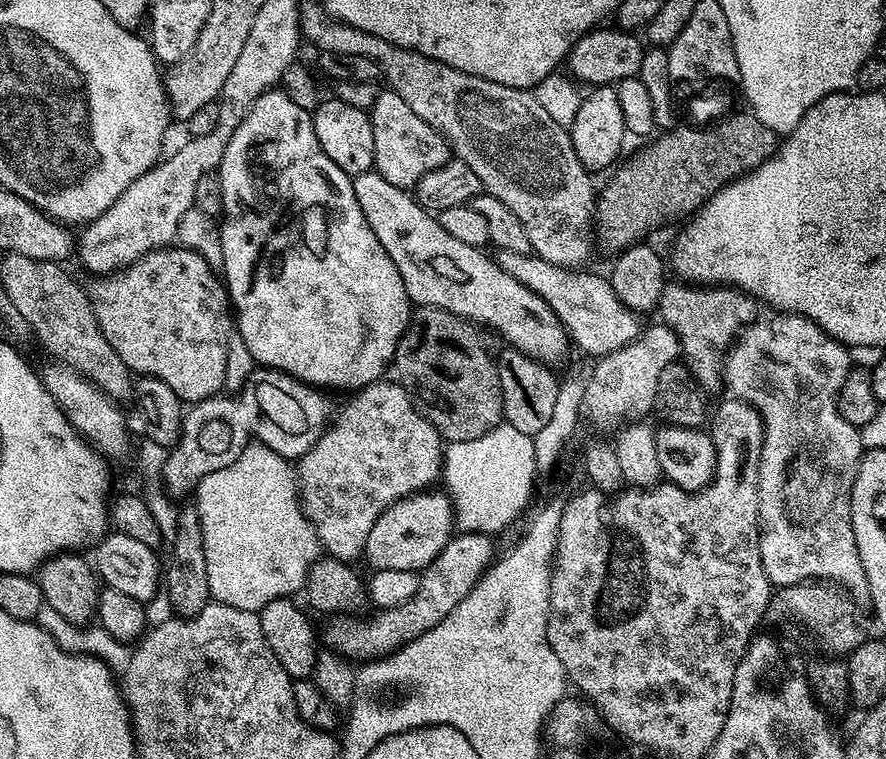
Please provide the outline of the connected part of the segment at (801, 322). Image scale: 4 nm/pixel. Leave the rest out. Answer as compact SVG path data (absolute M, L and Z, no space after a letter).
M776 314L773 320L760 320L749 323L741 331L737 341L728 350L724 358L723 387L729 388L731 395L738 400L745 400L747 404L756 409L759 419L764 422L764 445L760 455L760 553L762 566L768 575L768 581L776 588L789 588L792 584L803 584L806 580L819 580L831 582L833 585L845 589L849 596L857 602L869 599L866 570L862 570L862 558L858 558L858 546L852 529L852 487L854 478L858 474L860 457L866 449L860 441L860 428L851 427L840 416L839 394L846 382L849 372L854 367L849 349L839 344L833 336L822 331L810 318L795 314Z

